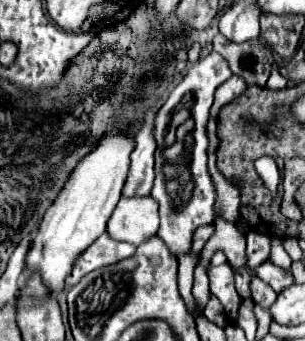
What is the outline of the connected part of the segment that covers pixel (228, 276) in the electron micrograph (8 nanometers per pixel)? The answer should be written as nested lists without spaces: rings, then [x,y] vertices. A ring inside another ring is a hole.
[[[223,263],[219,267],[207,265],[207,275],[211,283],[211,293],[221,301],[225,315],[229,321],[237,319],[237,311],[241,305],[241,297],[235,291],[235,273],[229,263]]]

